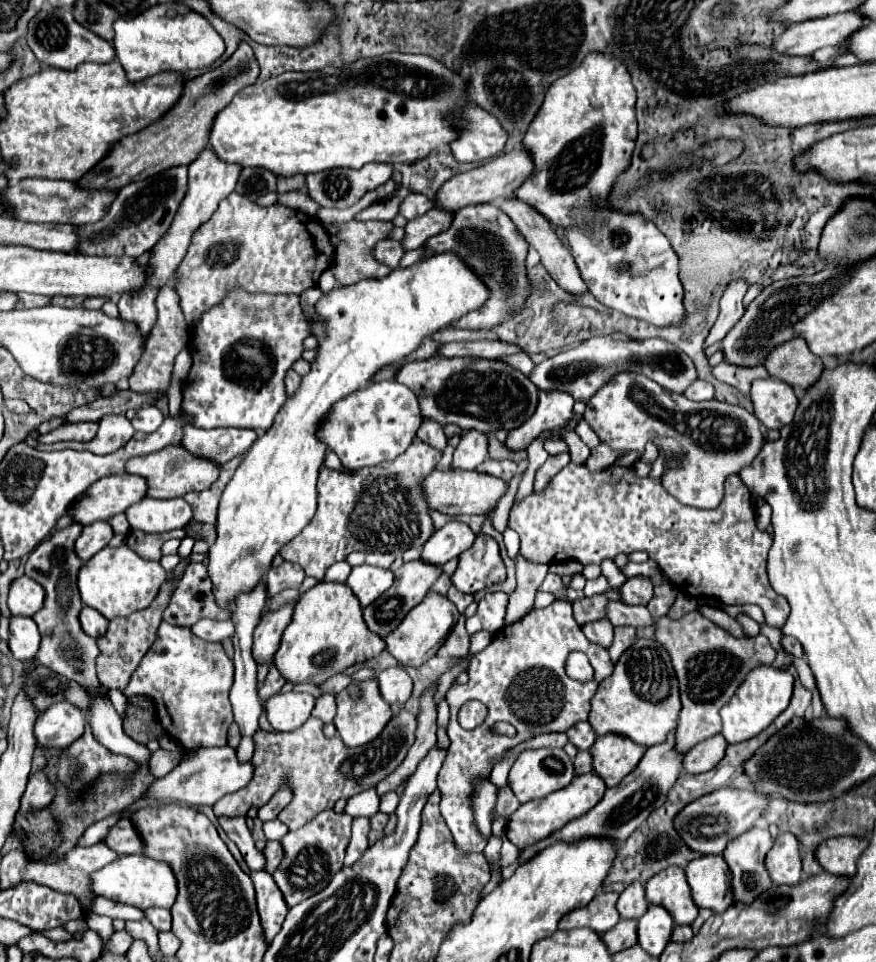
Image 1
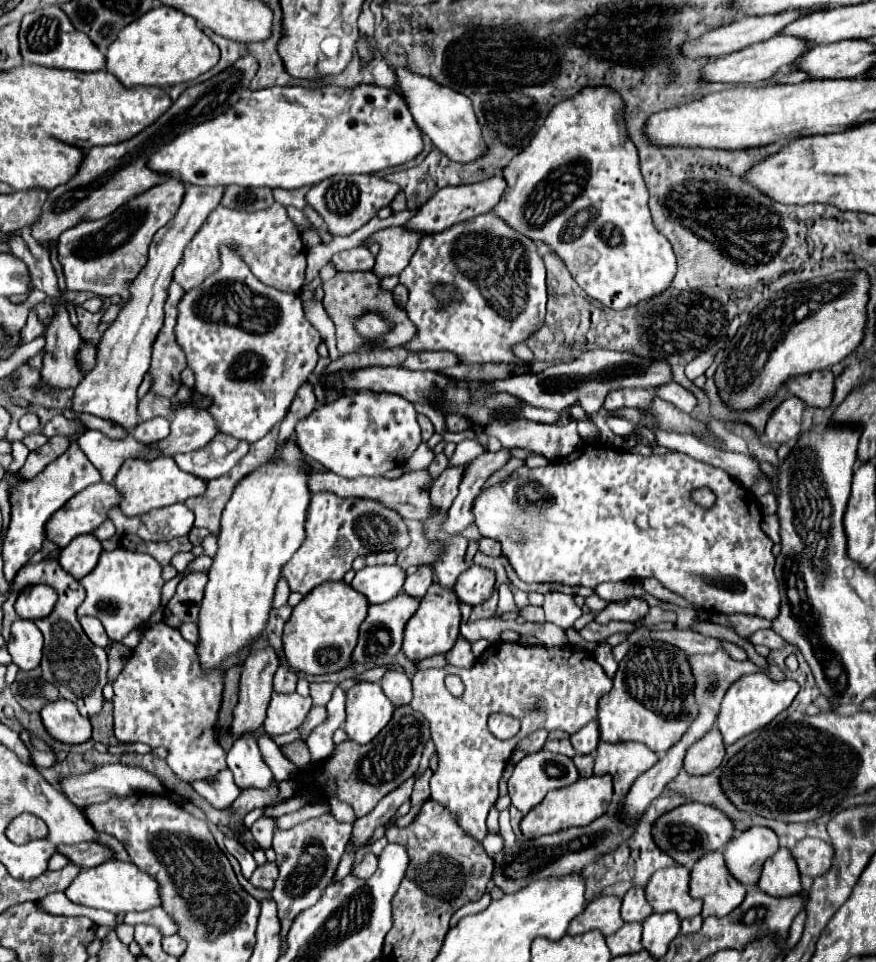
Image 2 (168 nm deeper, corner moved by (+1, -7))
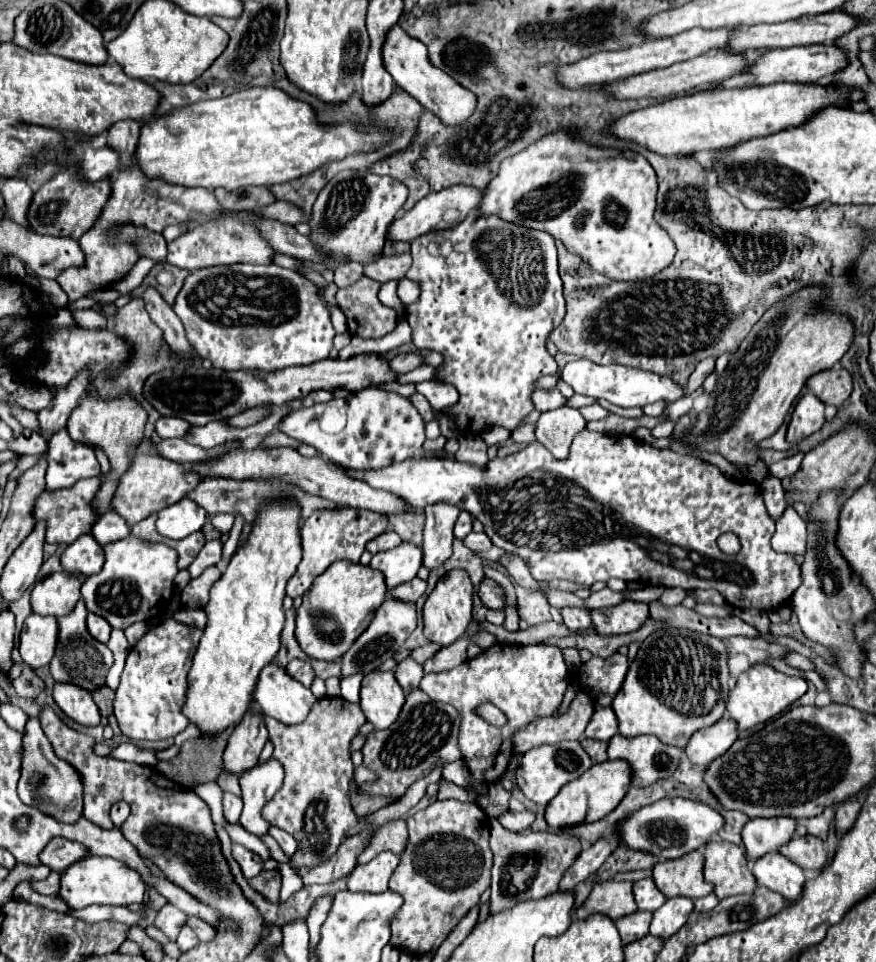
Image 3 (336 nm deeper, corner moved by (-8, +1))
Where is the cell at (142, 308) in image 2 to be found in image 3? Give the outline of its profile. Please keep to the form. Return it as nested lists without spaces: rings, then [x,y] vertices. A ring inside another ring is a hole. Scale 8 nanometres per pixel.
[[[91,392],[91,394],[83,396],[79,406],[71,412],[67,426],[65,426],[69,432],[69,438],[73,438],[75,442],[81,442],[81,444],[87,444],[91,448],[101,448],[111,464],[109,474],[101,476],[101,490],[97,492],[97,502],[93,502],[93,506],[97,506],[97,516],[101,516],[109,510],[109,504],[111,504],[111,498],[119,484],[119,478],[131,466],[135,448],[141,444],[141,440],[145,436],[143,434],[145,424],[147,424],[145,410],[141,408],[141,404],[137,400],[133,400],[129,396],[123,396],[117,400],[101,400],[95,392]]]

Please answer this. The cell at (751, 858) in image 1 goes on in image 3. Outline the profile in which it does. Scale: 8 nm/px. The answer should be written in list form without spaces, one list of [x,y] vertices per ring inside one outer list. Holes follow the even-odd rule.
[[[751,818],[743,828],[743,844],[747,848],[747,856],[761,858],[767,852],[777,850],[795,834],[797,820],[795,818]]]

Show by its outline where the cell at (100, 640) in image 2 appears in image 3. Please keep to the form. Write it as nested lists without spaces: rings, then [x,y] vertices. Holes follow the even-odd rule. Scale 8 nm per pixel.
[[[89,612],[89,614],[87,614],[87,630],[89,630],[89,634],[91,634],[95,640],[107,644],[109,634],[111,634],[111,626],[109,626],[109,622],[107,622],[105,618]]]

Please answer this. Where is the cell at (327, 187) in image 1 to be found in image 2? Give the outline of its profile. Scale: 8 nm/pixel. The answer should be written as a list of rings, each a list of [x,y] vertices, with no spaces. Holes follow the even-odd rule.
[[[374,174],[332,176],[332,178],[312,186],[306,194],[306,202],[324,218],[328,232],[332,232],[334,236],[348,236],[354,230],[358,230],[360,226],[364,226],[370,218],[374,218],[382,206],[388,206],[398,190],[400,190],[400,186],[388,182],[380,176],[374,176]]]

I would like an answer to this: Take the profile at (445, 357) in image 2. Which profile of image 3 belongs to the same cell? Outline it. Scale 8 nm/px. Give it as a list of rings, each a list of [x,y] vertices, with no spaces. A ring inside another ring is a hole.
[[[399,354],[395,358],[389,360],[389,368],[393,370],[393,374],[401,376],[401,374],[407,374],[411,370],[415,370],[417,366],[423,364],[423,358],[417,356],[417,354]]]

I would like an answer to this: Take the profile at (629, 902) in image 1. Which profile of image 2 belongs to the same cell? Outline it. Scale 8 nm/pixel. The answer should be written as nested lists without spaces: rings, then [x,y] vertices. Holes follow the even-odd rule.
[[[632,886],[622,898],[622,920],[624,922],[642,922],[642,920],[626,920],[626,918],[648,918],[652,914],[652,906],[644,898],[644,888]]]

